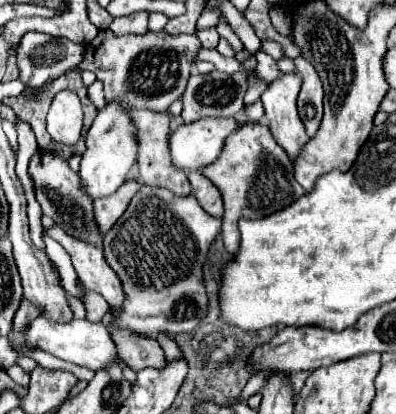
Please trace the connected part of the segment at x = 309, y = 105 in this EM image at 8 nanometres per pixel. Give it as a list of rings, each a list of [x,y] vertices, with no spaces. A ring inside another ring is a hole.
[[[298,56],[292,62],[294,62],[298,74],[302,76],[302,90],[298,96],[298,114],[306,126],[308,136],[312,138],[318,132],[322,114],[324,114],[322,82],[320,82],[314,66],[310,66],[310,62],[306,62],[306,58]]]

